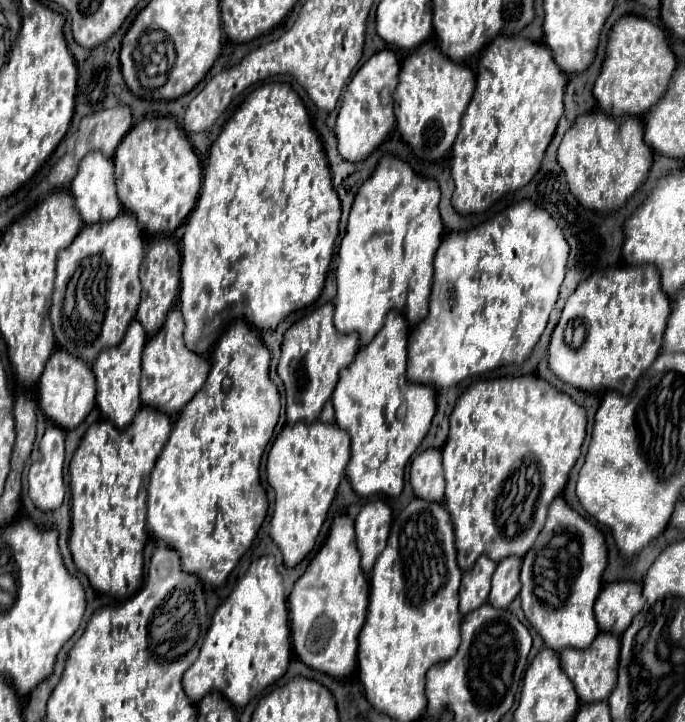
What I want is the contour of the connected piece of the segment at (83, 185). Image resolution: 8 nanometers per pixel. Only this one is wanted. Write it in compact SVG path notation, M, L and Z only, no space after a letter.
M87 153L79 165L77 177L71 181L71 195L75 199L75 209L79 211L81 219L87 225L97 221L111 221L121 213L121 203L117 201L117 189L113 179L113 159L105 157L103 153Z

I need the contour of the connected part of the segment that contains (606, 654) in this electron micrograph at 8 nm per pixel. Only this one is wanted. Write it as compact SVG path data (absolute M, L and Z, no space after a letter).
M599 633L597 639L583 651L579 651L579 649L563 649L561 651L561 655L559 655L561 657L561 669L573 681L581 703L605 701L611 695L611 691L617 683L619 649L621 649L619 637L615 637L613 633Z

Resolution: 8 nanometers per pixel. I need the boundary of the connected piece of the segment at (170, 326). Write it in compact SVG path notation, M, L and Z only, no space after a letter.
M173 307L167 315L167 321L163 329L153 335L145 349L143 349L143 373L141 373L141 401L145 405L153 405L155 409L161 409L163 413L177 415L181 409L193 399L193 393L201 389L205 383L205 377L209 373L207 359L199 357L197 353L191 353L183 343L183 315L179 307Z

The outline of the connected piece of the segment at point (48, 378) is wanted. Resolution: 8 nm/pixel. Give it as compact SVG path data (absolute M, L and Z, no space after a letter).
M55 351L39 379L39 407L55 425L61 425L61 429L69 431L79 427L95 407L95 377L91 367L79 357L65 351Z

